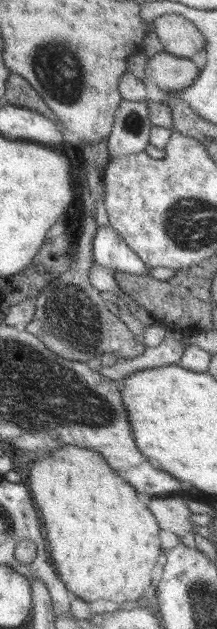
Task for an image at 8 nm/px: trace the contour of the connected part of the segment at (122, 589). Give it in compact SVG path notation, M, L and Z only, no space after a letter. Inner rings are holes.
M65 445L61 448L57 448L49 453L46 453L41 457L34 457L34 467L29 469L29 491L30 495L33 495L33 500L37 503L39 511L42 515L42 524L44 525L44 531L46 535L46 542L49 543L49 554L53 559L53 565L58 571L59 577L67 586L67 591L72 595L81 598L81 601L87 604L92 601L99 601L100 599L107 601L115 601L117 603L124 603L127 605L135 605L137 600L143 595L145 589L151 585L151 573L155 569L155 565L160 561L162 556L162 548L159 539L160 526L157 519L153 516L153 513L148 509L147 499L145 496L139 494L131 485L125 482L123 477L120 477L115 471L107 464L107 460L99 454L99 452L91 449L79 448L79 446Z

